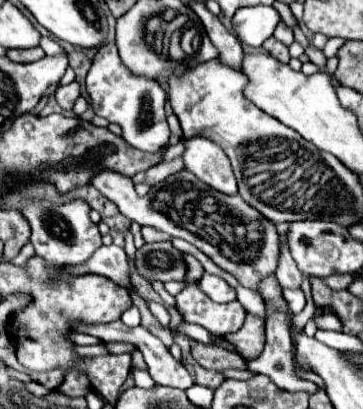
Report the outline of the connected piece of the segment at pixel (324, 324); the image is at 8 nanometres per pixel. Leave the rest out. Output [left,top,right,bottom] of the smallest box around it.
[314,314,340,330]

